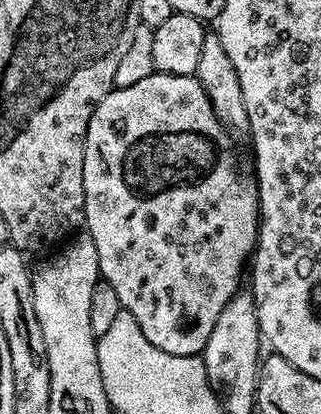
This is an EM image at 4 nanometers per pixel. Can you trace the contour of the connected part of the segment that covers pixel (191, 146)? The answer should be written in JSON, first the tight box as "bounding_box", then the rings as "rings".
{"bounding_box":[83,72,259,356],"rings":[[[155,72],[149,78],[141,78],[141,82],[133,82],[133,86],[114,87],[101,102],[95,105],[89,118],[87,136],[83,139],[83,185],[85,186],[85,231],[93,238],[93,246],[97,246],[97,262],[99,275],[109,286],[113,286],[124,312],[137,318],[137,326],[141,326],[141,334],[157,346],[157,350],[165,350],[165,354],[178,356],[197,356],[209,342],[209,334],[213,334],[213,326],[217,326],[217,318],[221,318],[221,310],[241,291],[245,280],[245,269],[252,259],[256,243],[259,239],[259,185],[252,173],[239,172],[239,160],[235,157],[235,144],[232,133],[219,121],[201,82],[194,76],[170,76],[164,72]]]}

